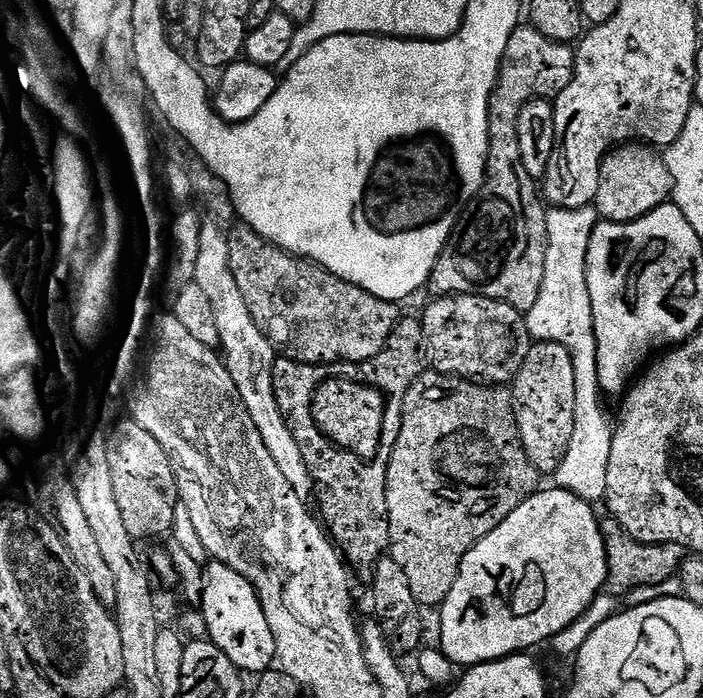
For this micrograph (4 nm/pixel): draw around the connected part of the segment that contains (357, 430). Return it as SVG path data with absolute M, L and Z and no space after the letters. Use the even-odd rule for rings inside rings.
M325 379L320 383L313 400L316 424L333 444L346 452L373 461L380 454L383 424L388 407L383 391L361 381Z

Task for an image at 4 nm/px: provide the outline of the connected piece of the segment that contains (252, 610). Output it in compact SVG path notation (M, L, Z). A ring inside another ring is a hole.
M215 562L207 565L206 577L202 615L208 627L207 639L216 644L218 650L222 650L222 654L226 654L226 658L230 658L241 673L269 671L276 660L276 643L252 581L230 566Z

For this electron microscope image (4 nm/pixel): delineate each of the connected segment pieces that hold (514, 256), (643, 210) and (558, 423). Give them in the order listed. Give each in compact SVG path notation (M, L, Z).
M521 26L514 30L514 34L510 34L510 42L506 42L506 54L500 63L500 74L488 103L488 165L484 171L486 179L434 266L430 288L433 288L436 296L485 296L491 300L506 302L525 314L531 310L534 302L538 302L542 278L546 274L549 209L538 191L537 181L526 174L526 166L522 166L522 149L518 147L518 118L524 105L531 100L555 98L562 90L566 90L575 69L576 54L569 45L546 38L546 34L531 26Z
M625 142L612 149L604 157L600 167L600 181L594 207L599 219L613 224L629 224L631 220L642 218L660 207L672 195L672 175L666 166L663 155L655 147L645 146L640 142Z
M549 340L533 343L526 362L511 385L512 405L520 427L522 446L541 474L554 474L570 450L576 417L574 362L566 346Z

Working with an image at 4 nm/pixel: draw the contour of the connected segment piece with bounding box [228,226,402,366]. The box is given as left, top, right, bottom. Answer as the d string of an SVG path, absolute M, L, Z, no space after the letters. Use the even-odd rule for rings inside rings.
M240 226L236 233L231 233L228 245L230 264L238 282L238 290L242 290L242 298L246 298L246 306L254 322L268 335L272 347L281 357L317 366L329 366L328 364L359 366L387 348L392 331L402 319L399 303L378 298L338 278L333 272L327 272L319 264L313 264L310 260L276 247L269 240L262 239L253 228Z

